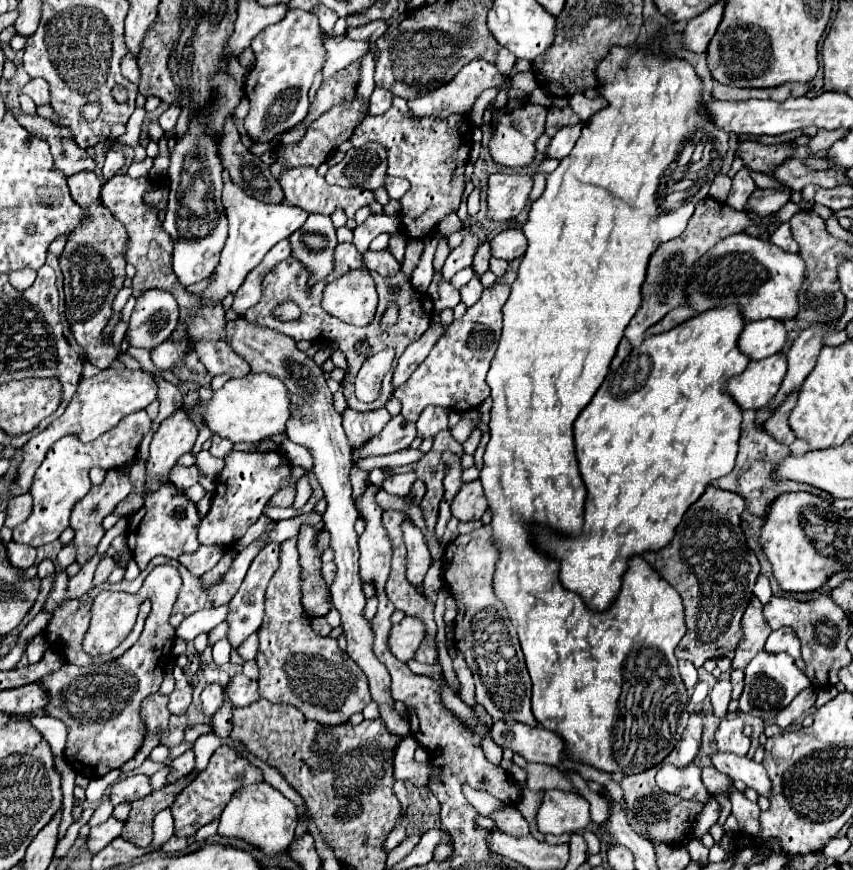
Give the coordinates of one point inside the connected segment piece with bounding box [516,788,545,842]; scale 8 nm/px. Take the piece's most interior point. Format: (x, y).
(529, 803)

